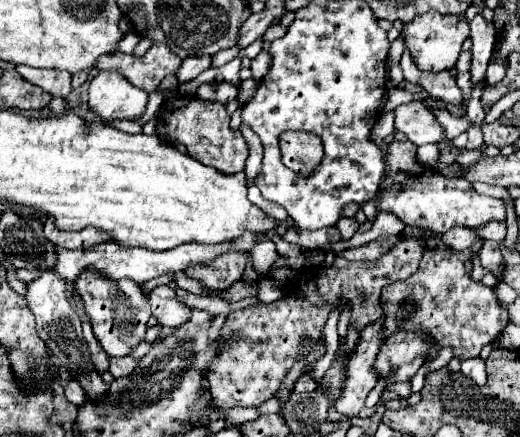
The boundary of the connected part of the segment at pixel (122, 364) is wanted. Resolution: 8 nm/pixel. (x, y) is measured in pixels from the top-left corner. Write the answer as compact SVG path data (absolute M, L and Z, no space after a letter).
M130 356L110 358L110 374L112 374L114 378L118 378L118 376L128 376L136 366L138 366L138 360L134 360L134 358L130 358Z

